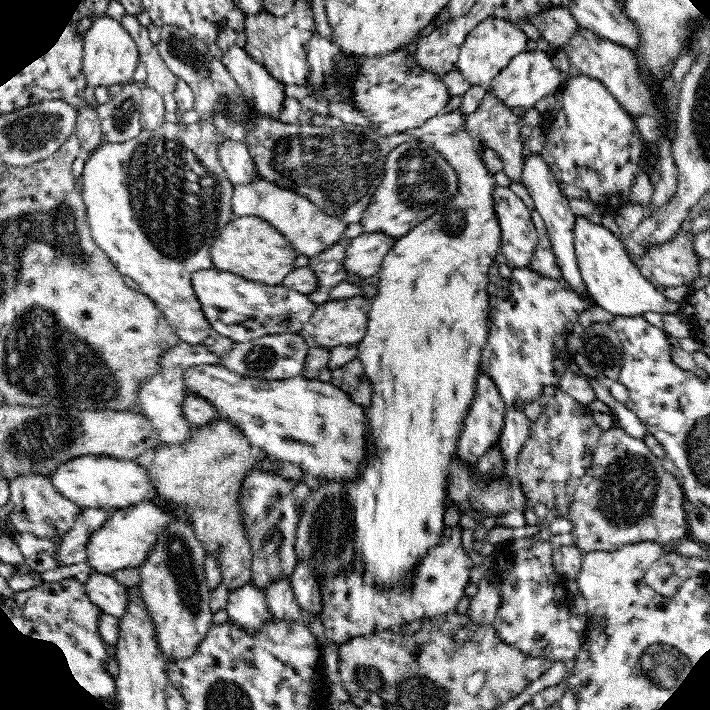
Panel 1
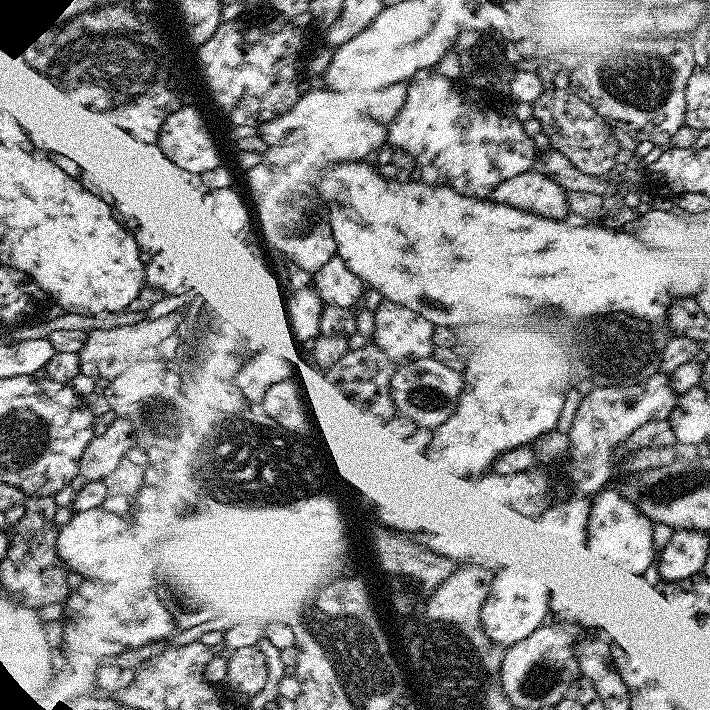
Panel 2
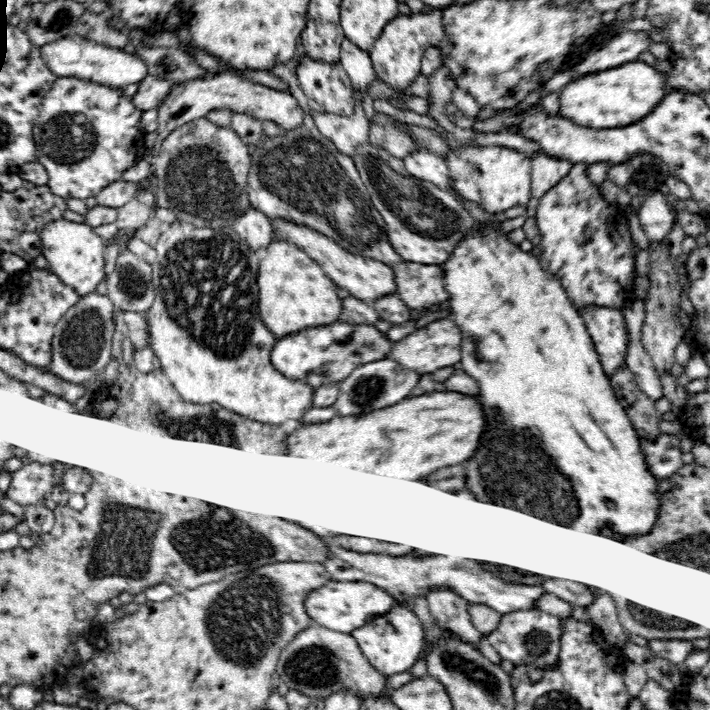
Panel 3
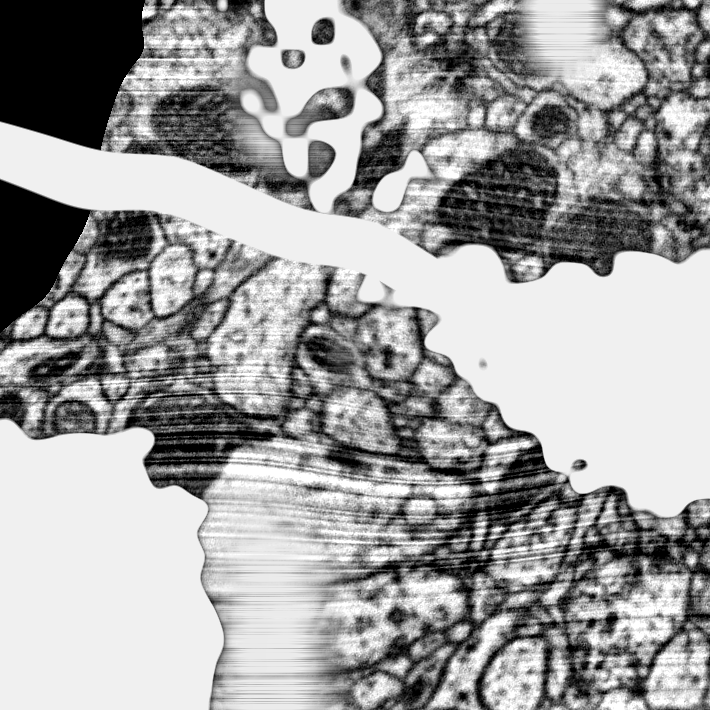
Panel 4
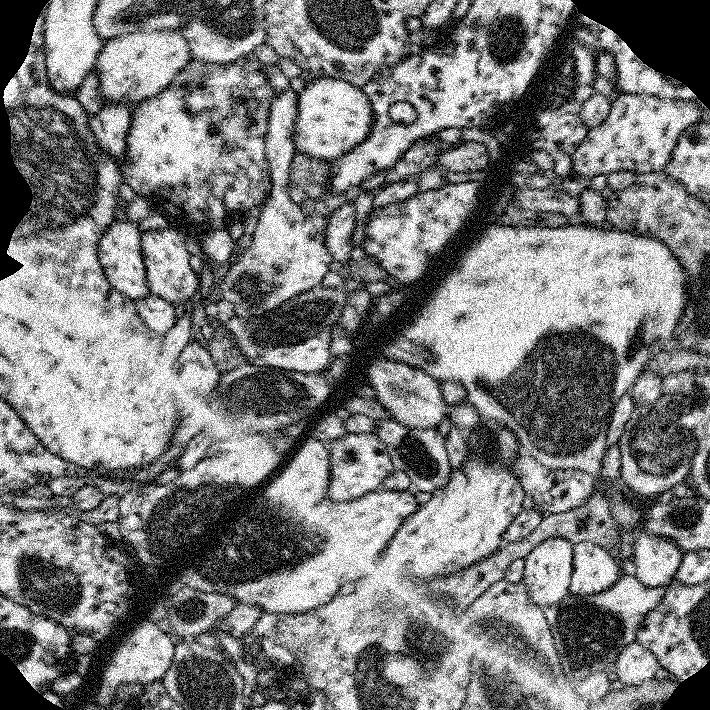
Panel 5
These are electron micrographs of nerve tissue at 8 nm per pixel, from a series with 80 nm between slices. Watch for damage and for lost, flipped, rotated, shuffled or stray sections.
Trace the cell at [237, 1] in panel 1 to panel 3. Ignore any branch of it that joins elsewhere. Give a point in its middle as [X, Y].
[151, 93]

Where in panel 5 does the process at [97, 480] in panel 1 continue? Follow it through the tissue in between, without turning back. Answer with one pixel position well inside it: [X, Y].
[549, 567]

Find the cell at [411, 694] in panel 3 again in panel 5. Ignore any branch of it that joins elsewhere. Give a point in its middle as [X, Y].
[655, 560]

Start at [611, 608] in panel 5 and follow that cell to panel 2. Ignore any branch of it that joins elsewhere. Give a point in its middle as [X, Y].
[538, 669]

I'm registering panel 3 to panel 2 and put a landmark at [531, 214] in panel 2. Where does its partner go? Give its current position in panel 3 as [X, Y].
[586, 346]

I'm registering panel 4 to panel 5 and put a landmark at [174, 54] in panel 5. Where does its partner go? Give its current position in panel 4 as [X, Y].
[647, 695]

